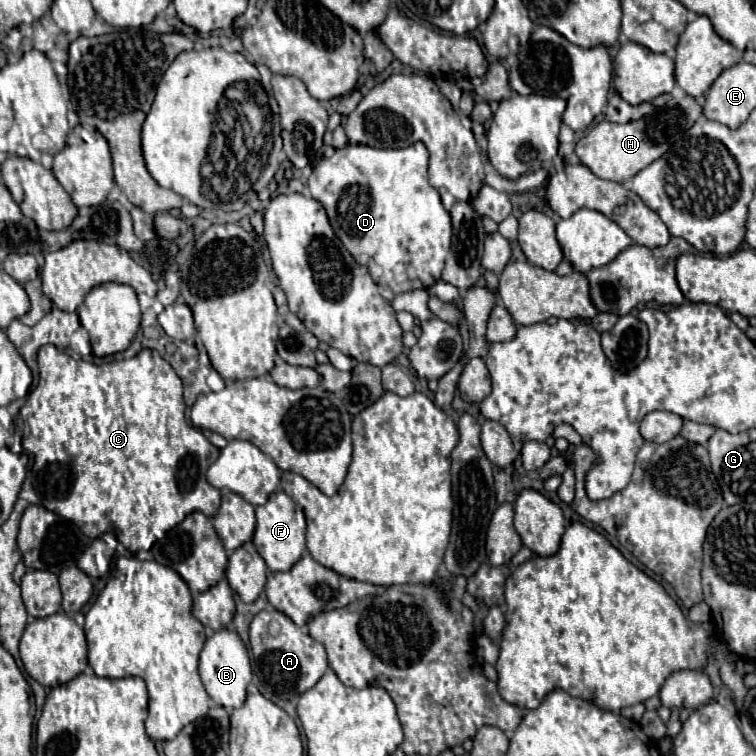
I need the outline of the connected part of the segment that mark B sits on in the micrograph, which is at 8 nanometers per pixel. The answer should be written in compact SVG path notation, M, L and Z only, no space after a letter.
M220 630L206 640L200 652L200 678L208 696L218 706L224 706L226 710L234 710L244 704L246 688L252 680L252 670L250 670L250 658L246 646L242 644L240 636L234 630Z

